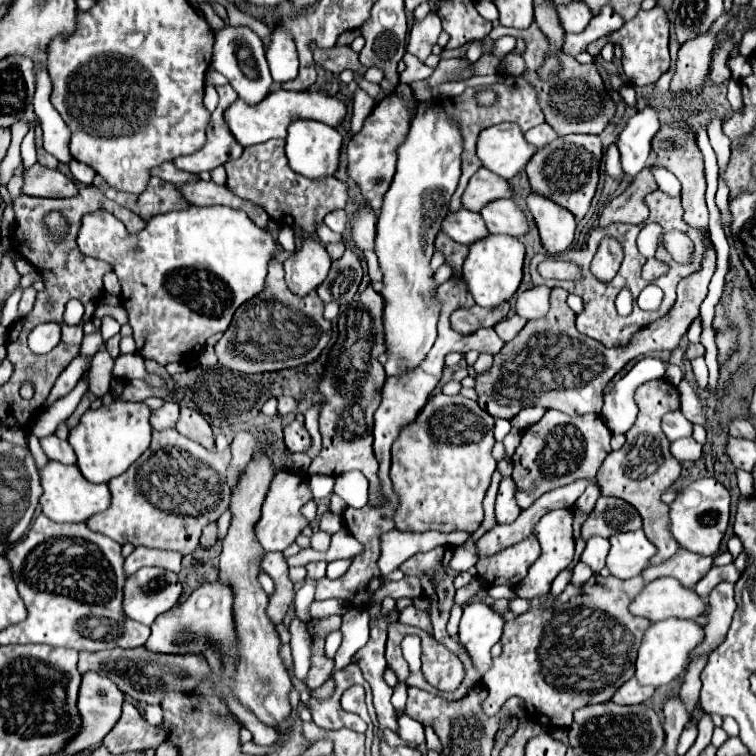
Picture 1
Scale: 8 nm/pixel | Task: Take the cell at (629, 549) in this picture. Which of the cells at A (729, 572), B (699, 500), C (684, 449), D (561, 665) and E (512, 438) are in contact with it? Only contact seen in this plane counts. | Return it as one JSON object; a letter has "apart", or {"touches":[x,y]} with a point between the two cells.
{"A":"apart","B":"apart","C":"apart","D":{"touches":[624,579]},"E":"apart"}

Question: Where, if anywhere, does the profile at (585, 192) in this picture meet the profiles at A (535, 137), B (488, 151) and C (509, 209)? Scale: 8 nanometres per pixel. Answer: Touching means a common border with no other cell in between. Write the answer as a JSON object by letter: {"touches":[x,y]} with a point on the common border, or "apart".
{"A":{"touches":[547,143]},"B":{"touches":[529,159]},"C":"apart"}

